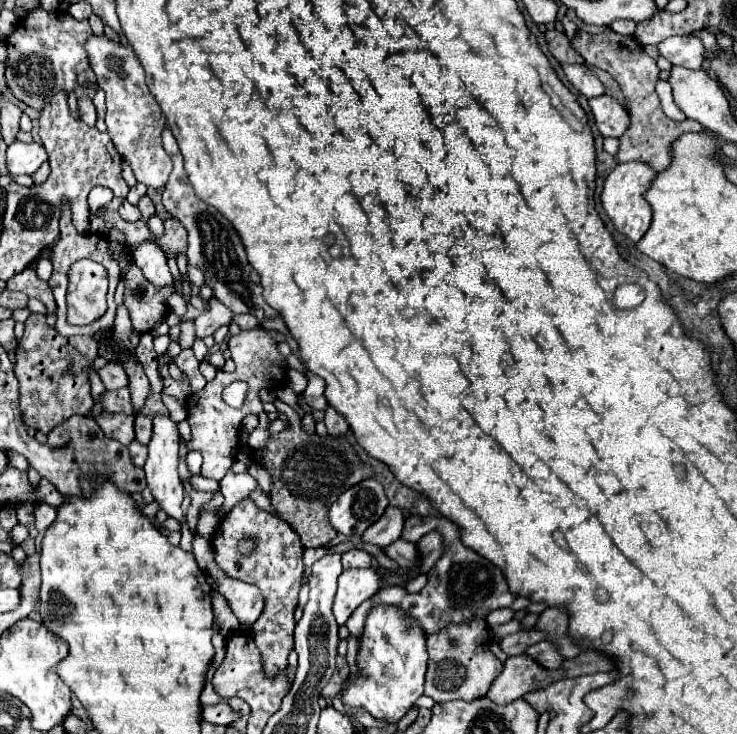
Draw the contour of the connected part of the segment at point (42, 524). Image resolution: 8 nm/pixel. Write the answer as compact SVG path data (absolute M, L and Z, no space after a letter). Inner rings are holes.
M41 503L35 509L35 525L37 525L37 529L45 531L53 523L55 517L57 517L57 509L51 507L51 505L47 505L47 503Z

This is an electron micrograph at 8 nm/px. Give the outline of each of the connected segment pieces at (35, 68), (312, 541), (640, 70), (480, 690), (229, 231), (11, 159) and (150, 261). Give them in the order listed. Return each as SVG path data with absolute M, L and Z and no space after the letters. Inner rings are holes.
M35 9L19 21L15 31L7 37L7 69L5 81L9 91L35 111L43 111L43 105L55 93L75 93L77 97L95 97L97 79L87 61L85 43L93 35L89 21L77 21L63 9L47 13Z
M275 401L277 411L287 415L291 427L271 435L271 441L265 449L259 453L255 451L255 461L259 461L273 477L273 489L269 493L271 505L279 513L283 521L287 521L301 537L303 547L325 547L337 531L327 521L327 509L331 503L349 487L361 483L363 479L369 479L375 475L371 465L363 463L361 457L355 453L351 443L345 435L333 437L333 435L309 435L303 425L299 413L295 413L289 405L283 401Z
M567 17L563 19L565 35L575 47L575 51L585 59L587 65L605 69L621 87L629 111L629 129L619 137L619 151L617 151L617 163L629 163L639 161L649 165L653 171L663 171L671 163L669 143L687 131L701 131L703 127L697 121L685 119L681 123L669 119L659 103L659 97L655 93L655 83L659 79L659 67L655 65L655 59L643 53L643 47L637 39L619 35L615 31L607 31L603 35L589 35L585 31L579 31L575 23L571 23Z
M473 619L471 623L447 625L427 637L429 669L425 677L425 695L437 703L463 699L473 701L485 697L495 677L503 671L503 663L489 649L489 627L485 619Z
M165 127L163 131L163 147L173 159L173 173L169 175L169 181L163 191L163 207L171 217L179 219L189 233L189 247L187 247L189 265L199 267L205 273L205 283L215 291L215 297L223 301L227 307L231 307L235 313L253 313L259 321L263 317L275 317L275 309L271 309L263 301L263 291L261 291L263 287L251 283L249 277L251 263L247 261L247 253L243 249L239 233L235 233L235 227L215 207L195 197L195 189L191 189L191 183L187 181L181 151L169 127Z
M15 141L7 149L7 169L13 177L33 175L45 159L47 159L47 153L45 153L43 145L39 145L39 143Z
M143 241L143 245L133 251L133 259L155 287L173 283L173 275L167 265L167 255L163 253L163 249L159 249L159 245L155 245L155 241Z

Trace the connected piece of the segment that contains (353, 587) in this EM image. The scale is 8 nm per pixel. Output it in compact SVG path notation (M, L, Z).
M373 567L369 569L349 569L339 575L339 589L333 603L333 615L339 625L359 607L365 599L373 597L379 589L379 575Z

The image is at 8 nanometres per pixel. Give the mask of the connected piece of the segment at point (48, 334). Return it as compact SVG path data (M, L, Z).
M29 315L15 355L15 377L19 379L19 403L25 425L49 433L71 415L89 415L93 407L89 369L99 357L97 341L91 337L63 337L47 325L47 315Z

